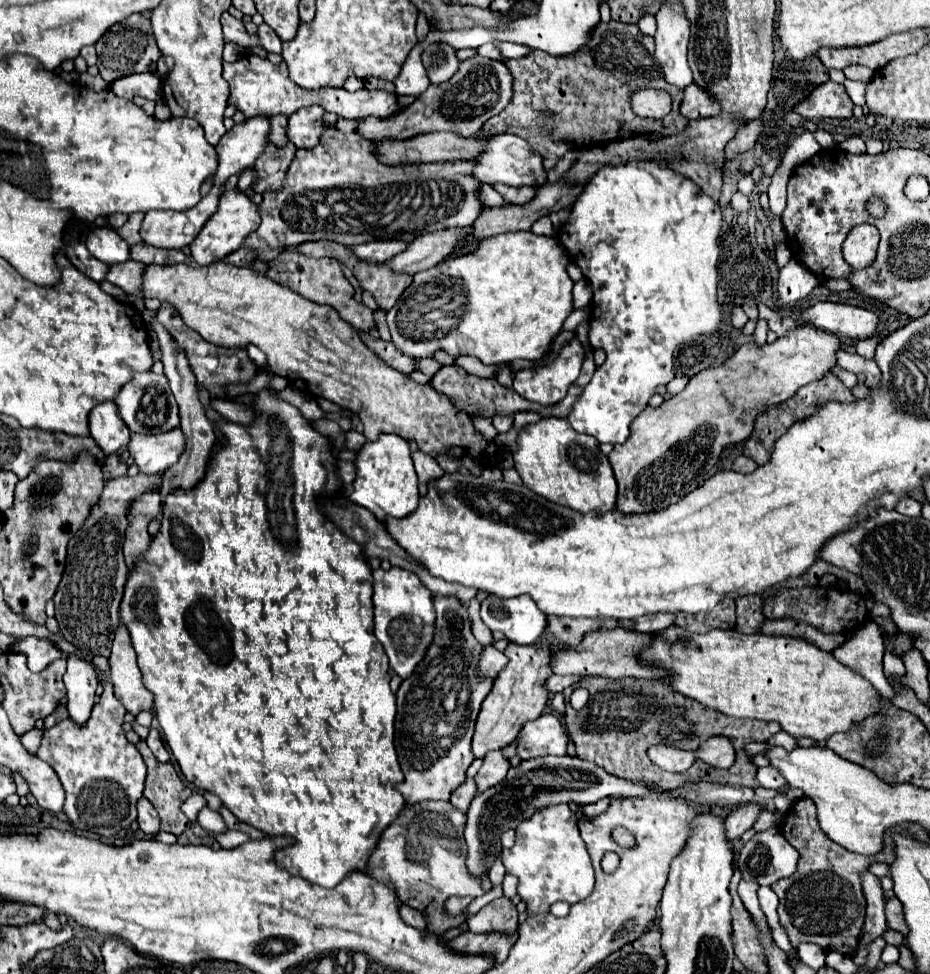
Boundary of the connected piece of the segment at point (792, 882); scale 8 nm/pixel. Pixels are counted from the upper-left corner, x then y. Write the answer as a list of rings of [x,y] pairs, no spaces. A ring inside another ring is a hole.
[[[811,798],[797,800],[793,808],[783,816],[779,830],[801,854],[797,872],[771,886],[773,892],[779,896],[777,914],[789,934],[791,944],[797,948],[803,942],[813,942],[825,950],[835,950],[841,954],[855,952],[865,920],[865,896],[861,890],[861,874],[873,862],[887,862],[887,865],[891,865],[895,858],[893,852],[875,854],[867,858],[847,852],[845,848],[833,844],[831,840],[827,840],[827,836],[823,836],[823,832],[819,832],[815,804]]]

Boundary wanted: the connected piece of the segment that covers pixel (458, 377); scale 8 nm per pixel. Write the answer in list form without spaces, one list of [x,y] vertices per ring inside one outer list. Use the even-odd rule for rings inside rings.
[[[443,366],[431,380],[431,386],[445,394],[459,410],[471,414],[471,416],[495,416],[495,414],[515,414],[515,412],[521,412],[521,410],[539,410],[539,412],[545,412],[545,408],[537,406],[537,404],[531,404],[527,400],[523,400],[521,396],[515,396],[513,390],[509,388],[503,388],[495,378],[479,378],[479,376],[471,376],[467,374],[463,368],[459,366]]]

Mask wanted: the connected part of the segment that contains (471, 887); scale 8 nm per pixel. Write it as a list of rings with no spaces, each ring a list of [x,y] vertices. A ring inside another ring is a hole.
[[[419,802],[407,806],[383,832],[367,864],[367,874],[379,882],[395,884],[399,900],[419,910],[429,932],[435,934],[457,928],[467,920],[467,910],[463,910],[459,916],[449,916],[445,912],[447,898],[483,896],[491,890],[491,880],[487,874],[473,876],[467,870],[467,844],[463,840],[466,822],[466,813],[451,808],[449,802]]]

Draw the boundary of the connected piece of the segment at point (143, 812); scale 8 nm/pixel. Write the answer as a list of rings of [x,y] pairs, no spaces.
[[[141,798],[139,804],[137,804],[137,810],[139,810],[139,818],[137,818],[139,828],[141,828],[147,836],[151,836],[151,838],[157,836],[157,834],[161,832],[161,822],[159,822],[159,816],[157,816],[153,804],[151,804],[149,800]]]

